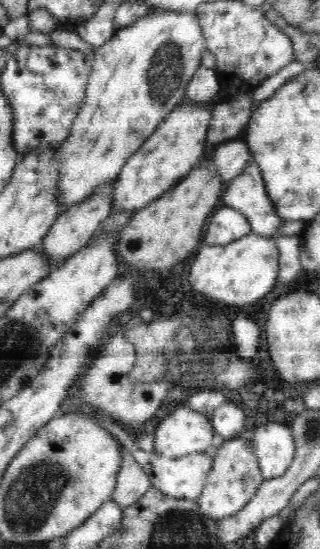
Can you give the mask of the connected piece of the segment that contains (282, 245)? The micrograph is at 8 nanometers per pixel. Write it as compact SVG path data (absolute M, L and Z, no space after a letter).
M302 233L274 238L279 251L278 286L286 286L299 279L301 272L299 254L304 244L303 238Z

